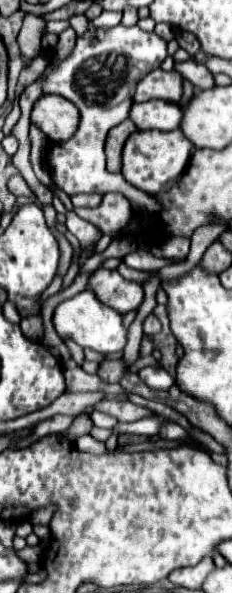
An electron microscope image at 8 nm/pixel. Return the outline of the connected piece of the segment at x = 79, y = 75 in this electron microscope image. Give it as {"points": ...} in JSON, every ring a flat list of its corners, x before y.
{"points":[[118,25,112,29,98,29,94,37,90,33,78,37,72,55,46,77,44,94,66,97,80,109,82,115,74,137,64,143,54,143,56,147,48,145,46,151,46,163,54,171,56,185,62,191,66,191,68,195,120,191,128,197,134,211,148,211,148,213,164,211,164,205,156,197,132,187,120,173,108,173,104,143,108,131,128,117,134,87,138,85,138,81,152,69,158,69,166,57,168,57,166,41,158,37,154,31,146,33,136,25,134,27]]}

